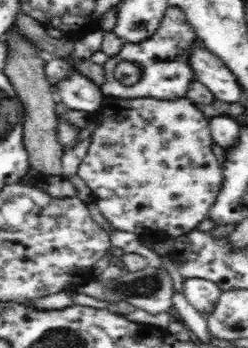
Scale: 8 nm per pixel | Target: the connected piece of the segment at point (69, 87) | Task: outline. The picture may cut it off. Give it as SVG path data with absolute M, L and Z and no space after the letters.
M76 70L56 83L55 93L68 109L85 111L88 115L96 112L104 100L101 86Z

